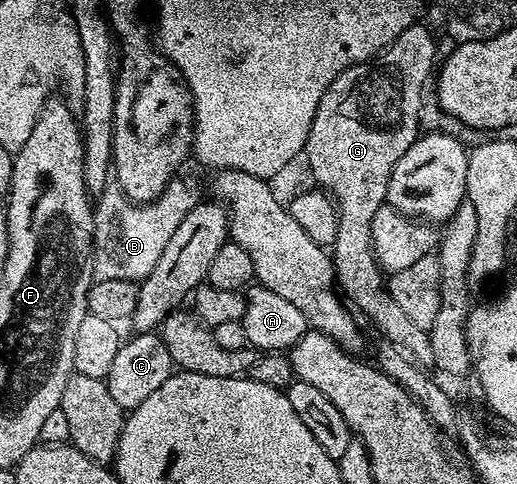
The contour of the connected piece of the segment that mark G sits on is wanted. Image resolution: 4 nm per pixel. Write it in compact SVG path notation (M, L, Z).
M423 24L405 28L405 32L401 32L401 36L397 36L397 40L393 40L393 44L382 54L376 54L368 62L357 62L347 67L339 73L337 80L333 80L333 84L329 84L325 96L321 96L321 104L317 104L317 112L313 116L313 124L309 128L305 147L307 166L311 169L312 180L315 181L312 183L318 189L330 194L339 212L337 240L334 246L330 247L329 253L335 263L335 280L342 297L360 315L363 313L395 345L392 347L398 353L420 368L434 367L431 335L428 331L417 328L417 324L413 324L413 320L409 320L409 316L405 316L405 312L397 308L393 296L387 290L388 279L377 264L371 241L373 216L377 208L381 208L387 201L389 176L393 176L397 160L405 156L407 149L420 135L419 114L425 107L423 85L430 78L432 81L436 66L434 36L423 27Z

